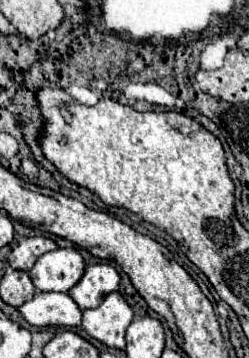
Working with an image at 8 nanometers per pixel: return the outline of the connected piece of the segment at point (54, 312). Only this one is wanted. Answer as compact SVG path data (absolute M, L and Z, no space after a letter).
M37 290L35 296L19 308L21 316L31 326L65 326L75 328L81 326L81 310L69 294L61 292L41 292Z

